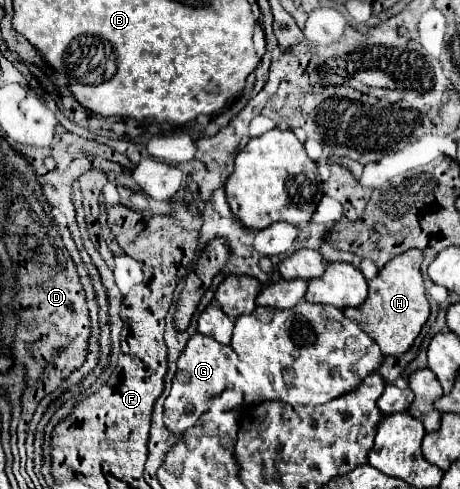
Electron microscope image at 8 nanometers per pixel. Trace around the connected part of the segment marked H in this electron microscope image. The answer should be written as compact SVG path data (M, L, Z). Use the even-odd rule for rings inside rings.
M409 249L395 259L391 259L377 277L369 279L369 297L357 309L345 309L343 313L361 325L361 329L381 347L383 355L401 355L405 353L415 337L421 333L421 327L429 319L429 303L425 297L425 287L421 279L421 261L423 253L419 249Z

